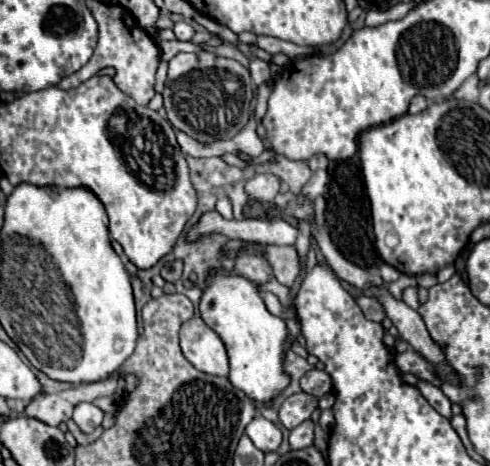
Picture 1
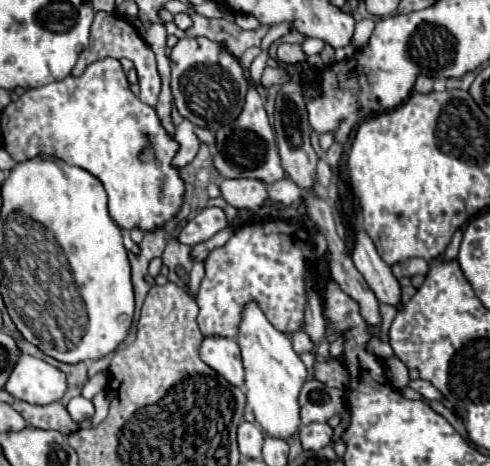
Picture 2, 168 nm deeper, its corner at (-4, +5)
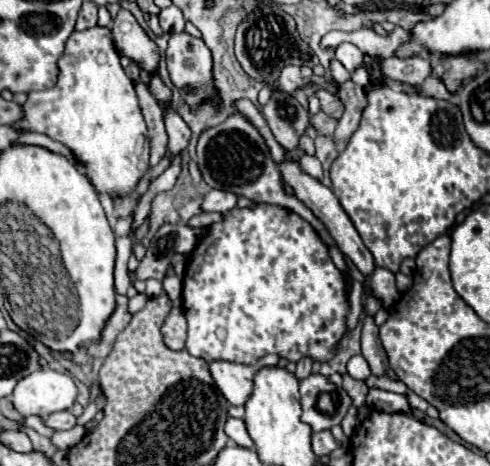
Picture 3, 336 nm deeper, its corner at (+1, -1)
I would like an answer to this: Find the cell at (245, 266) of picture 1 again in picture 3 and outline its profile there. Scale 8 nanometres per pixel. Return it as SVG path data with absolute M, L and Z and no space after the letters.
M258 202L254 208L234 208L224 214L222 222L212 224L186 260L182 298L188 322L186 350L206 362L230 360L256 364L258 358L272 352L290 362L298 362L304 354L314 358L314 362L326 362L334 356L334 346L346 334L346 280L332 264L318 232L282 206Z

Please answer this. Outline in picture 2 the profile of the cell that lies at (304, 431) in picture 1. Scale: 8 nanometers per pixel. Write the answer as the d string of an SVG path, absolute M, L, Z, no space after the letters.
M307 424L301 428L299 440L305 450L321 450L331 444L333 428L329 424Z

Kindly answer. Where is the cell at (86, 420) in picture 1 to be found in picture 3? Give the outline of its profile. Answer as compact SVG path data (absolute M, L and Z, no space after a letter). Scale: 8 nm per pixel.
M70 410L54 412L54 414L46 416L44 420L46 420L46 426L50 426L54 430L70 430L76 426L76 416Z

